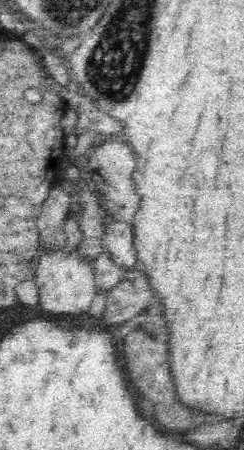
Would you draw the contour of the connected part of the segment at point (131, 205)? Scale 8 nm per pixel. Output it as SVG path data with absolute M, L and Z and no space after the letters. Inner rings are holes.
M117 138L99 139L84 159L89 177L93 181L93 194L97 197L105 217L111 220L130 223L133 213L137 211L139 196L133 190L131 171L133 171L133 154L127 144Z

